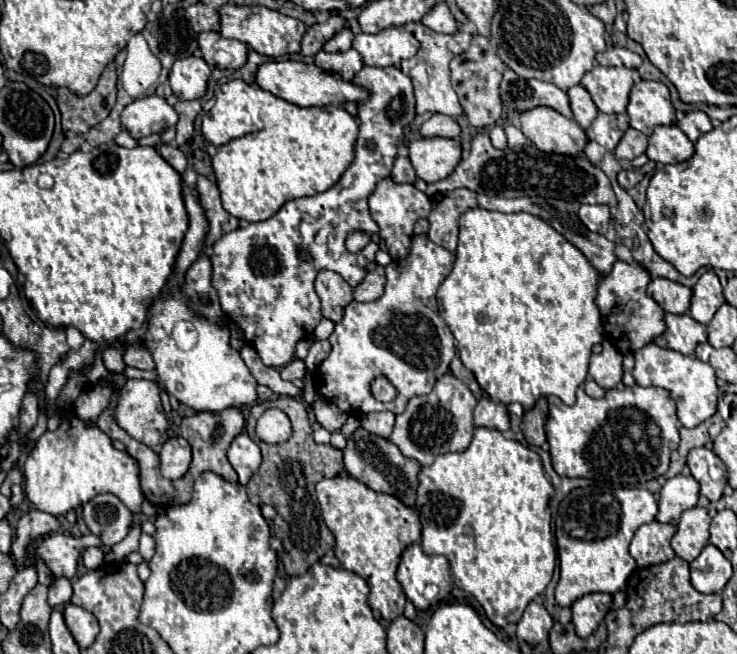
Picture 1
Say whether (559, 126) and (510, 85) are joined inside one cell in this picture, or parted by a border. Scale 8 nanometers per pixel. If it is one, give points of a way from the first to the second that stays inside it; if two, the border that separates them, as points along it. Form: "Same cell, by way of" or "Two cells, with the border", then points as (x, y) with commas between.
Two cells, with the border (516, 120), (522, 110), (532, 109), (534, 106), (539, 105), (552, 107), (559, 111), (561, 115), (565, 115), (569, 119), (573, 118)

